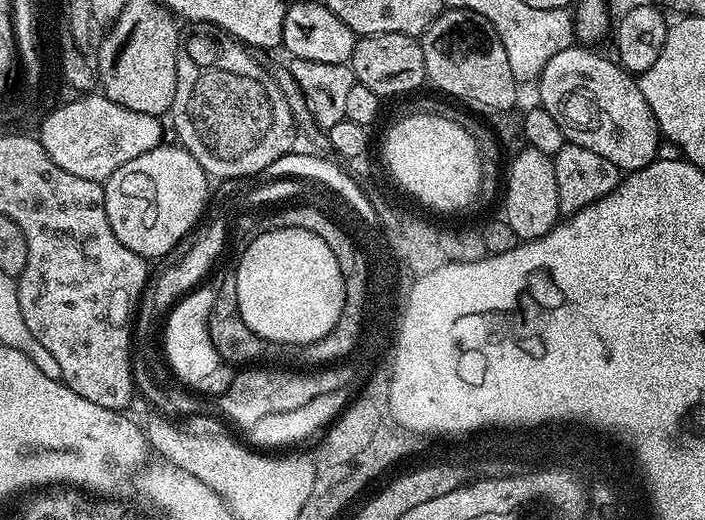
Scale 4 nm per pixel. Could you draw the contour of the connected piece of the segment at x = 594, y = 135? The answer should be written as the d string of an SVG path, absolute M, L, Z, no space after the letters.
M571 46L564 50L558 50L556 54L541 70L538 79L540 86L539 107L545 108L558 122L565 141L578 146L586 146L586 150L594 150L594 154L602 154L602 158L610 158L614 166L618 166L621 173L636 172L657 159L656 152L662 145L660 128L656 124L654 114L642 98L642 90L634 79L633 73L624 71L615 59L607 60L596 52L591 52L588 46Z

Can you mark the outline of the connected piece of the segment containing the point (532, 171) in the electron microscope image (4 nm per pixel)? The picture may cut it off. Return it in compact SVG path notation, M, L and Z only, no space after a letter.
M526 146L509 160L512 161L508 164L508 181L505 179L502 184L502 219L510 226L510 230L514 230L517 241L537 240L550 231L562 216L552 157L542 154L542 150Z

